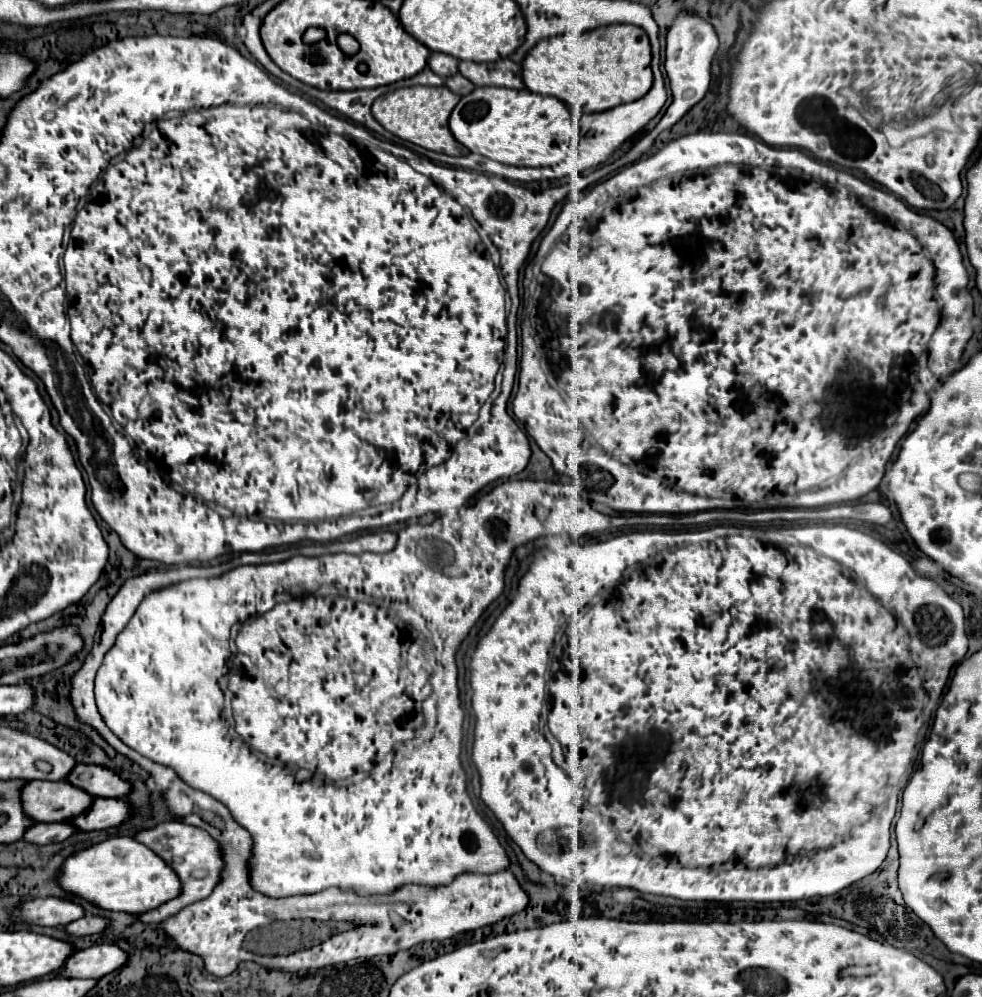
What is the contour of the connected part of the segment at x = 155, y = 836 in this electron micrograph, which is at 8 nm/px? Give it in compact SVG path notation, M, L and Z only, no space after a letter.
M169 821L169 823L159 823L155 827L143 829L139 833L133 835L133 839L141 841L143 845L147 845L151 851L155 851L169 867L173 867L173 871L177 873L177 877L181 879L181 895L169 903L161 903L161 907L155 907L153 911L145 911L139 913L137 919L141 923L159 923L163 919L167 919L169 915L175 915L179 909L183 909L185 905L191 905L195 901L205 899L213 887L219 881L219 873L223 869L223 859L221 859L221 849L219 843L215 839L209 837L209 833L205 833L203 829L185 825L181 821Z

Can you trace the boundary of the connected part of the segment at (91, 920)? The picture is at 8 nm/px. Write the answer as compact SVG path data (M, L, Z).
M83 915L81 919L67 923L63 929L73 935L73 937L85 937L85 935L93 935L93 933L101 933L105 927L109 925L107 919L103 917L93 917L93 915Z

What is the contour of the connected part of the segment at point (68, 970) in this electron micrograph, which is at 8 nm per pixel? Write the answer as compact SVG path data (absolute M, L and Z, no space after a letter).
M101 943L75 951L69 959L65 959L65 965L61 967L61 971L57 971L57 975L71 979L101 979L119 969L125 961L127 953L121 951L117 945Z

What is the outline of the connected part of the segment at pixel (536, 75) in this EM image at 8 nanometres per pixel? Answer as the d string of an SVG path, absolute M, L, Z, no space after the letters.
M605 25L581 35L559 35L537 43L521 63L523 83L529 91L565 101L577 129L583 113L607 111L621 103L641 99L653 83L651 45L637 25Z

